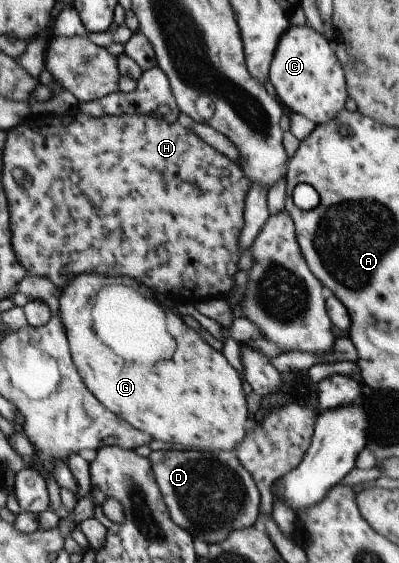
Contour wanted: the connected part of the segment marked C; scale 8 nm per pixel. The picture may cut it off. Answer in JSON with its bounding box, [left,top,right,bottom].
[269,25,348,123]

